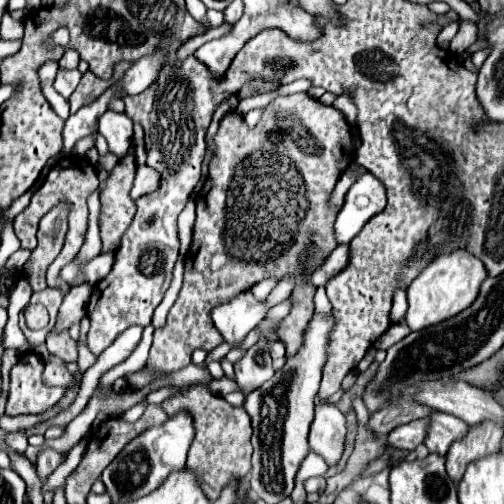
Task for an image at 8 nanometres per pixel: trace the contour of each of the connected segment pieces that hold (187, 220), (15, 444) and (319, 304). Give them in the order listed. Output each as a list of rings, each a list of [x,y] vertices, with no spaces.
[[[194,200],[186,204],[182,214],[178,216],[178,238],[180,238],[180,252],[188,252],[192,244],[192,230],[194,230]]]
[[[12,432],[12,434],[8,434],[6,436],[6,444],[12,448],[12,450],[16,450],[16,452],[26,452],[26,448],[28,448],[28,438],[26,436],[22,436],[22,434],[18,434],[18,432]]]
[[[324,286],[317,288],[314,296],[315,313],[319,314],[329,314],[332,310],[332,305],[326,295],[326,290]]]

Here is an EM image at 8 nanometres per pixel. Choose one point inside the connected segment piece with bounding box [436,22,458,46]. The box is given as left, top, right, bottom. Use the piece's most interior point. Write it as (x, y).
(446, 34)

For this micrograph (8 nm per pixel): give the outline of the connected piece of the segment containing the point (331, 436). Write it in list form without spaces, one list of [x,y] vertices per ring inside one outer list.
[[[316,402],[316,414],[310,426],[310,450],[320,454],[330,466],[336,464],[342,456],[344,436],[346,436],[344,414],[328,402]]]

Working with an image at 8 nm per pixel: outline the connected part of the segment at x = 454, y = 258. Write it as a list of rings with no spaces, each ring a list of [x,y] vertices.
[[[452,250],[452,252],[438,252],[430,260],[430,264],[412,280],[408,286],[408,312],[406,312],[406,324],[410,330],[422,330],[428,326],[434,326],[448,316],[454,316],[456,312],[462,312],[468,308],[476,296],[482,280],[486,278],[484,264],[472,256],[468,250]]]

